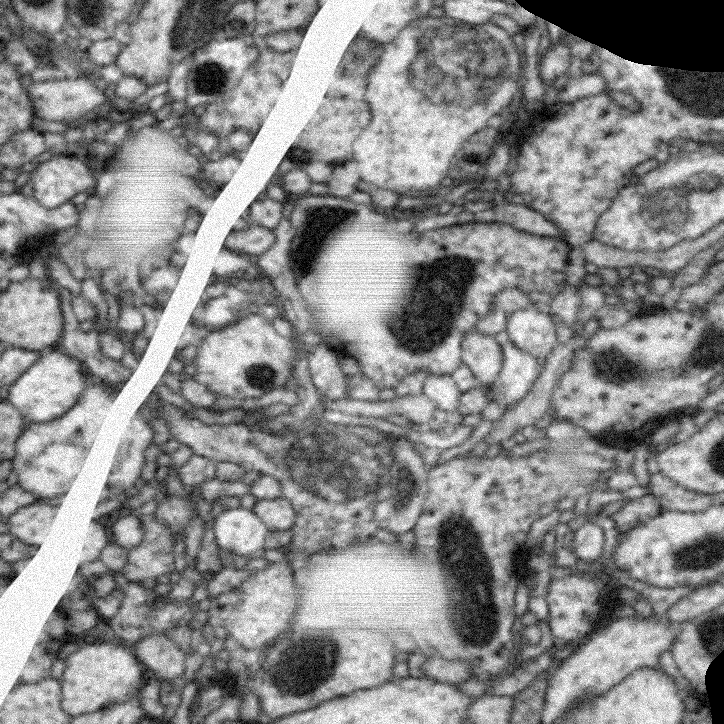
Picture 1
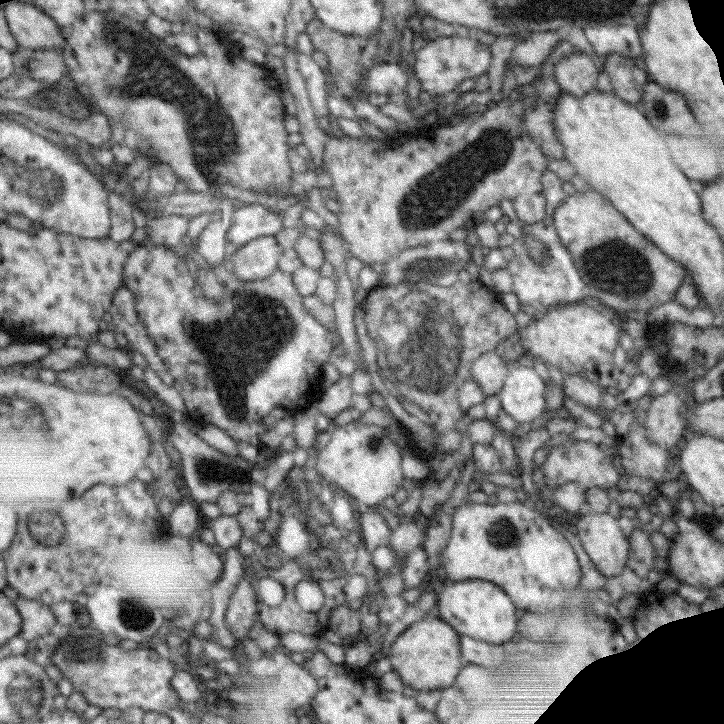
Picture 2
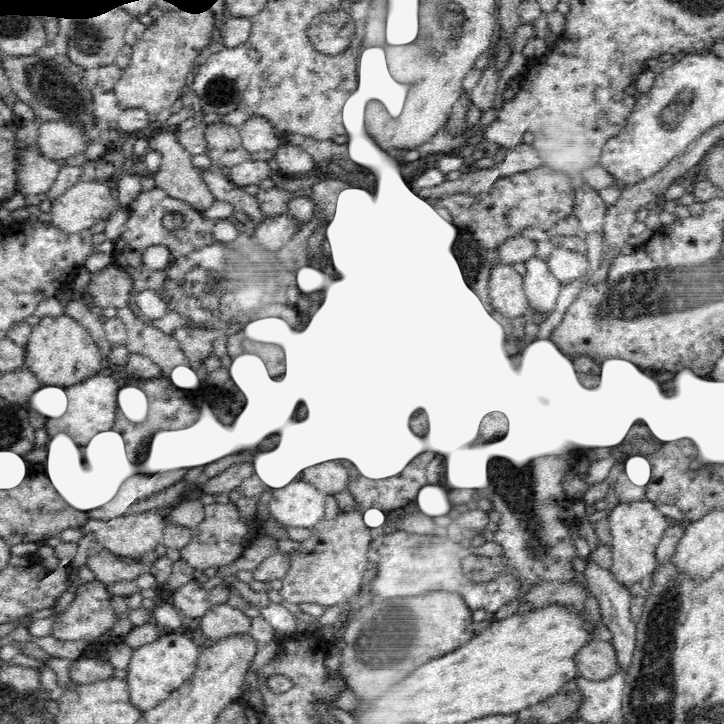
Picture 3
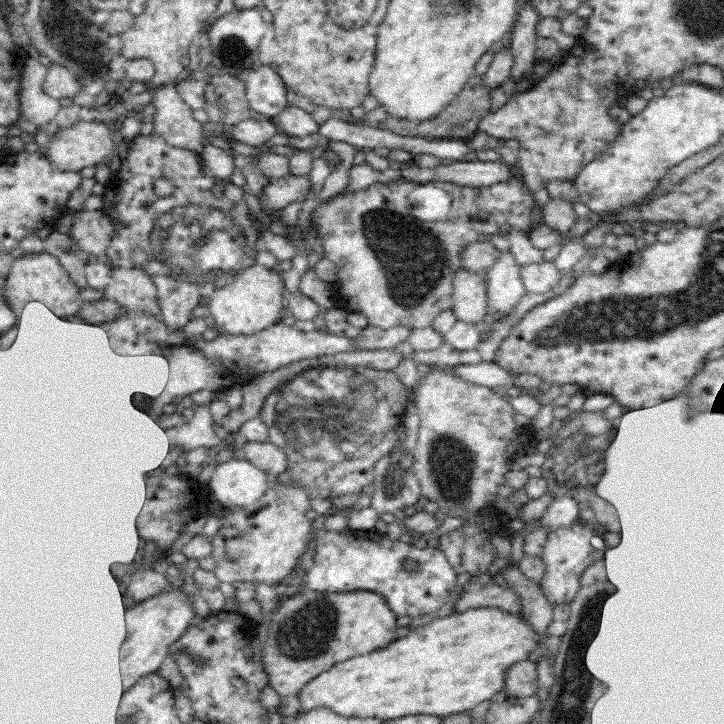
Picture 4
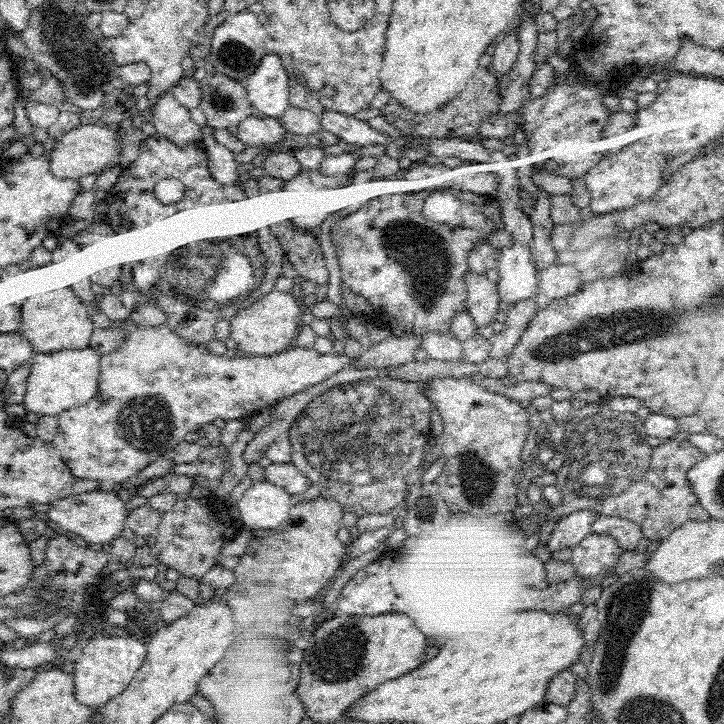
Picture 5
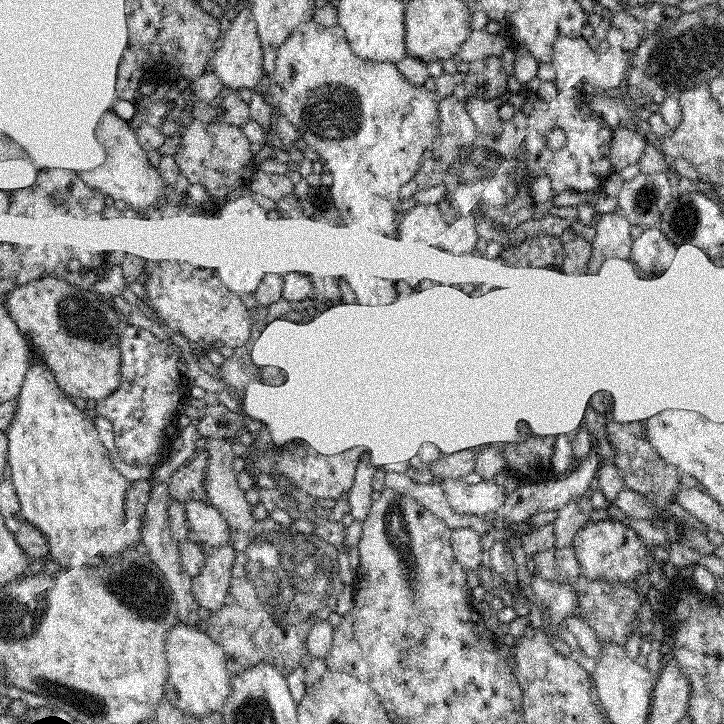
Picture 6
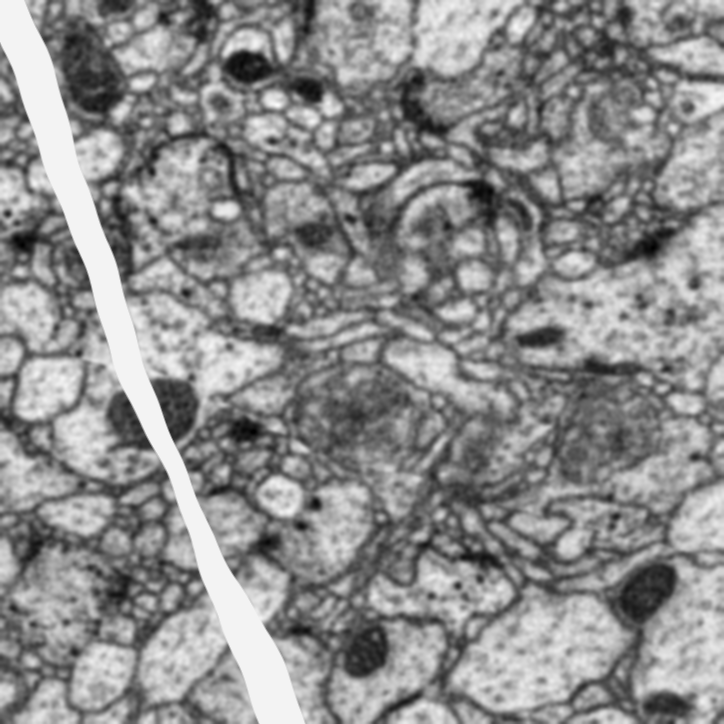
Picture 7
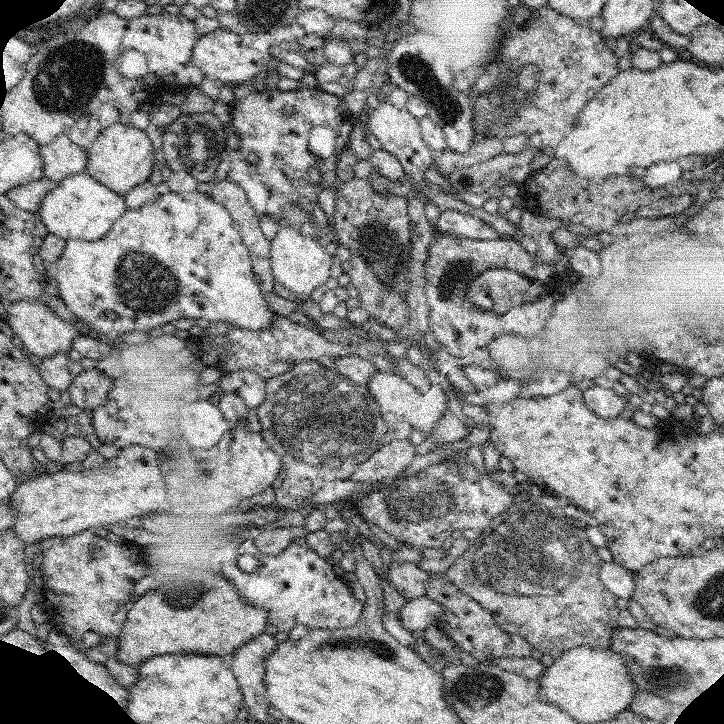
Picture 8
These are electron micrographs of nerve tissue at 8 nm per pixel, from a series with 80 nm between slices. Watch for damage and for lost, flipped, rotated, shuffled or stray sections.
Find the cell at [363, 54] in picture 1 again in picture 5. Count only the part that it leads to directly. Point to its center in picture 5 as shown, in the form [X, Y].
[340, 66]

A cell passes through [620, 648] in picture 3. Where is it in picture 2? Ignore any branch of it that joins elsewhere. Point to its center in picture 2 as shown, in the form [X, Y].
[532, 52]

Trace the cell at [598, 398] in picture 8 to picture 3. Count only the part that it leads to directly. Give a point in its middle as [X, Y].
[567, 265]

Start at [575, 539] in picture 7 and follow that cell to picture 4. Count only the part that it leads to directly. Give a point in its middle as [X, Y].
[564, 511]

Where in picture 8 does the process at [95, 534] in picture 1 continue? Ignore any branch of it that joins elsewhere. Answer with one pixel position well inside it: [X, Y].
[44, 334]

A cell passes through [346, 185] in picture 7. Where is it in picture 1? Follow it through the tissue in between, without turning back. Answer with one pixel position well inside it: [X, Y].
[257, 241]

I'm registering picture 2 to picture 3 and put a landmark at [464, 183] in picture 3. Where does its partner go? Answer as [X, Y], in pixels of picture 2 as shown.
[148, 351]

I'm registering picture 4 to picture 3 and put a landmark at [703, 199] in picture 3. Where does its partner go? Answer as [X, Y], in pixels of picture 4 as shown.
[677, 230]

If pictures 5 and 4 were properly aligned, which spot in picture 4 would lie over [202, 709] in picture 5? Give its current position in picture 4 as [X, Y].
[168, 683]

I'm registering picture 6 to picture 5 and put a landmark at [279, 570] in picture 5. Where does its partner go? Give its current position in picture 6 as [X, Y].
[174, 273]

